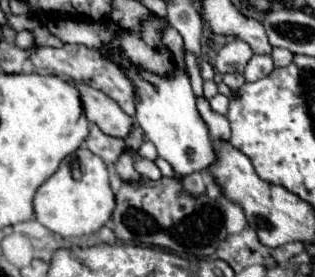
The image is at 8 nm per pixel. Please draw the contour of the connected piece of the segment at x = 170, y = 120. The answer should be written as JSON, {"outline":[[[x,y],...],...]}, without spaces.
{"outline":[[[123,60],[121,66],[125,74],[135,82],[135,102],[137,102],[135,122],[141,126],[148,140],[155,145],[158,156],[167,160],[179,176],[207,170],[217,160],[217,156],[213,150],[209,128],[195,106],[197,98],[191,90],[189,76],[181,68],[175,68],[171,76],[157,76],[145,70],[137,70],[127,60]]]}

